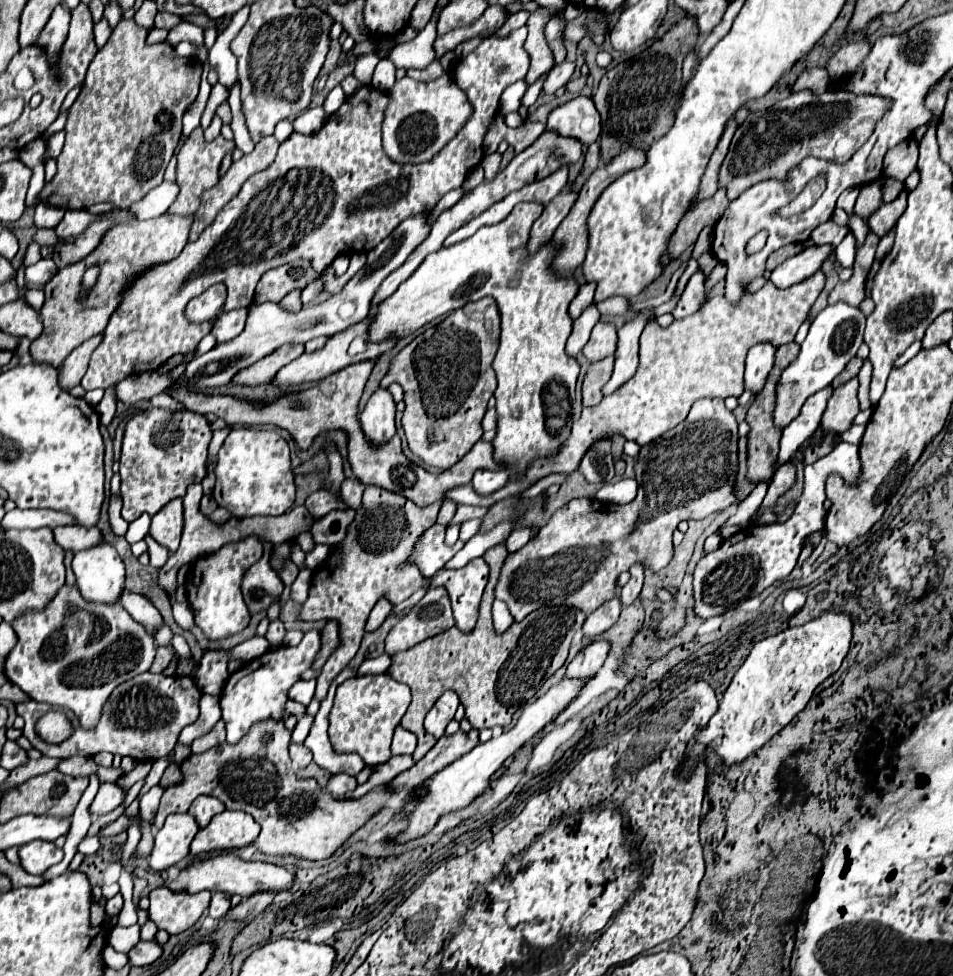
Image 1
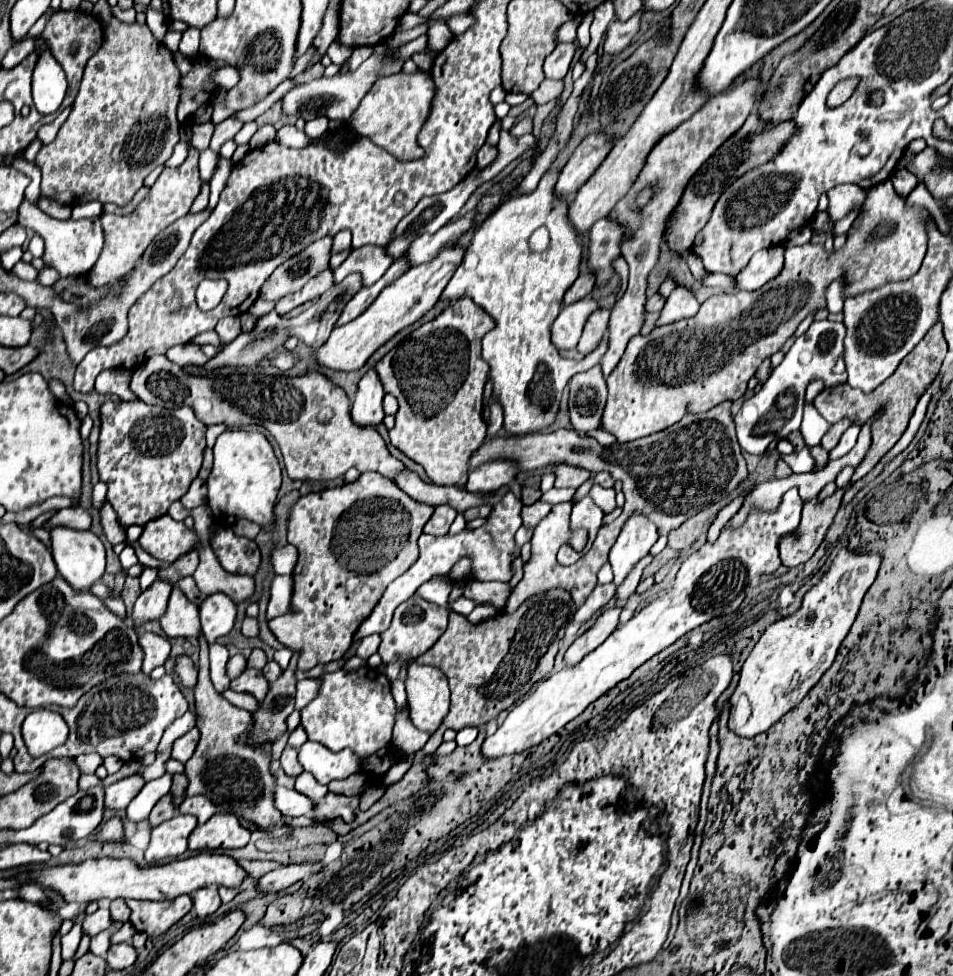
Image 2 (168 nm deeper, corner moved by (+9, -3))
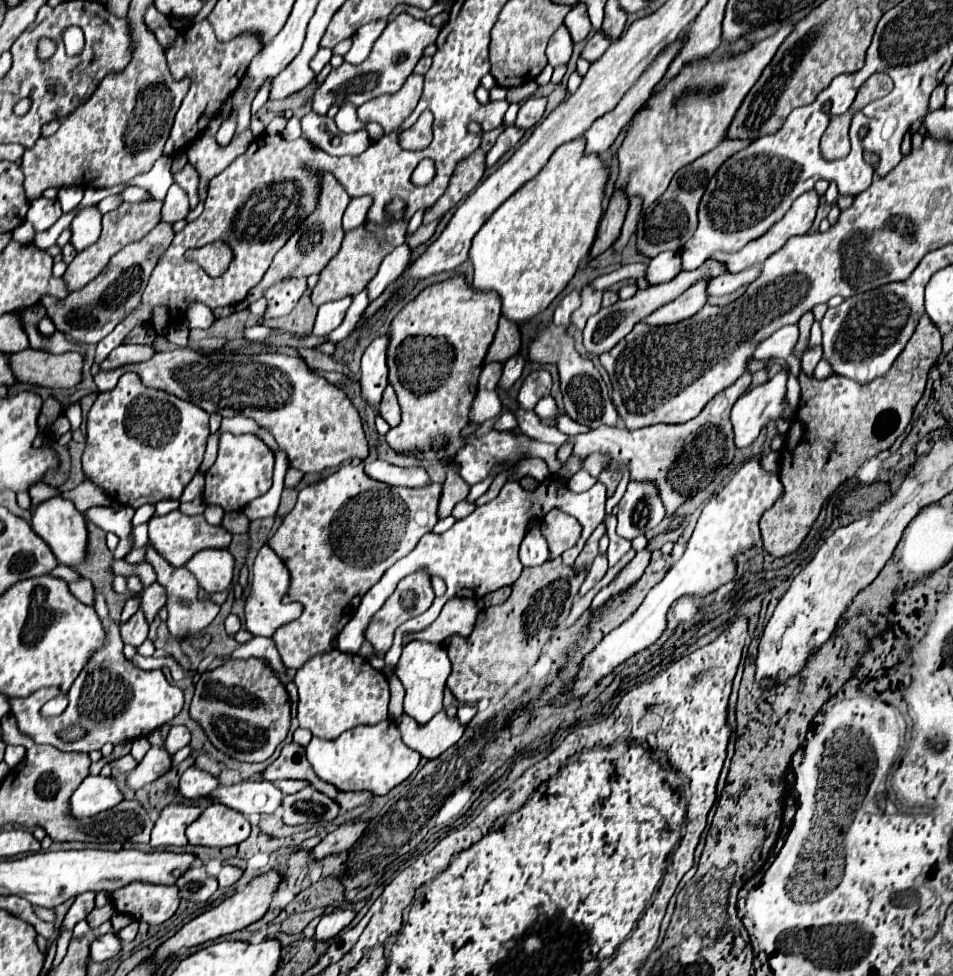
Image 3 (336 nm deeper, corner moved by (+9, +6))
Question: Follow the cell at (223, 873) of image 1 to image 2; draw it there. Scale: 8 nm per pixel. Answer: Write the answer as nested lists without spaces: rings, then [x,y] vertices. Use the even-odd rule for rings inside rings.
[[[198,854],[184,860],[174,860],[160,866],[150,868],[138,868],[132,860],[122,858],[98,858],[98,860],[86,860],[82,864],[64,864],[56,868],[48,868],[44,872],[32,872],[32,874],[20,874],[18,878],[32,878],[38,884],[44,884],[52,890],[58,890],[66,902],[94,902],[94,900],[114,900],[114,898],[140,898],[140,900],[170,900],[180,894],[192,894],[198,888],[206,886],[226,886],[226,888],[238,888],[244,878],[248,878],[248,872],[230,856],[226,854]]]

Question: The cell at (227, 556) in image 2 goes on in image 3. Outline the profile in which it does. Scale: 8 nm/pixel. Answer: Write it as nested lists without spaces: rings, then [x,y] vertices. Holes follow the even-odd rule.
[[[208,506],[204,512],[206,521],[214,526],[220,526],[225,512],[219,506]]]

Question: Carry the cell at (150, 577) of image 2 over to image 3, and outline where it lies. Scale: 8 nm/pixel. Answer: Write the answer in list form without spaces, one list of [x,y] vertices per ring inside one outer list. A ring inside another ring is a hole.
[[[135,593],[134,597],[128,599],[121,614],[121,623],[125,623],[134,613],[138,611],[141,603],[141,594]]]

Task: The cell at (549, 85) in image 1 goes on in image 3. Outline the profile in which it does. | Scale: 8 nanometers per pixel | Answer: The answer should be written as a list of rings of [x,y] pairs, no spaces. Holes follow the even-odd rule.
[[[560,25],[554,31],[554,35],[550,37],[546,55],[548,55],[548,63],[552,67],[558,67],[558,65],[566,65],[568,63],[568,59],[572,55],[572,39],[570,39],[570,33],[568,33],[566,25]]]

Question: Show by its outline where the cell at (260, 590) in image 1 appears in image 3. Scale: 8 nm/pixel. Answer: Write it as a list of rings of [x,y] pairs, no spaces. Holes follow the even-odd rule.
[[[204,549],[198,551],[186,569],[198,579],[206,593],[226,591],[234,577],[234,557],[226,549]]]

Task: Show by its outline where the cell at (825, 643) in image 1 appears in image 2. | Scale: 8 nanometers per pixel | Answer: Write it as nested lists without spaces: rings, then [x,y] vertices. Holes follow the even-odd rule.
[[[840,550],[830,570],[804,596],[802,608],[796,614],[790,614],[766,628],[742,664],[738,686],[728,700],[728,728],[734,730],[736,736],[754,738],[756,734],[766,732],[778,722],[778,718],[800,704],[800,700],[824,676],[858,614],[866,590],[872,586],[878,574],[878,566],[880,556],[858,556],[848,550]],[[740,698],[748,702],[748,714],[740,714]]]

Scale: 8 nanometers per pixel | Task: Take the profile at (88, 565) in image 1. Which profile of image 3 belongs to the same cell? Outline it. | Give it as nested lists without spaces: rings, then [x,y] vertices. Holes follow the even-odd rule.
[[[50,497],[46,501],[42,501],[38,507],[32,509],[32,519],[30,519],[30,527],[34,529],[34,533],[38,537],[42,537],[48,547],[52,549],[52,553],[56,555],[58,563],[62,565],[78,565],[84,555],[86,555],[86,521],[84,515],[74,507],[72,501],[64,499],[64,497]]]

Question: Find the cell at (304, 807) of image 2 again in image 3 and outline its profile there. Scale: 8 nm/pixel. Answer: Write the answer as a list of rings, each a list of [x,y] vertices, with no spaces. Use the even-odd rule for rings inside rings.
[[[244,781],[230,787],[216,787],[210,795],[212,803],[226,805],[244,815],[252,813],[274,813],[280,807],[282,793],[274,783],[268,781]]]

